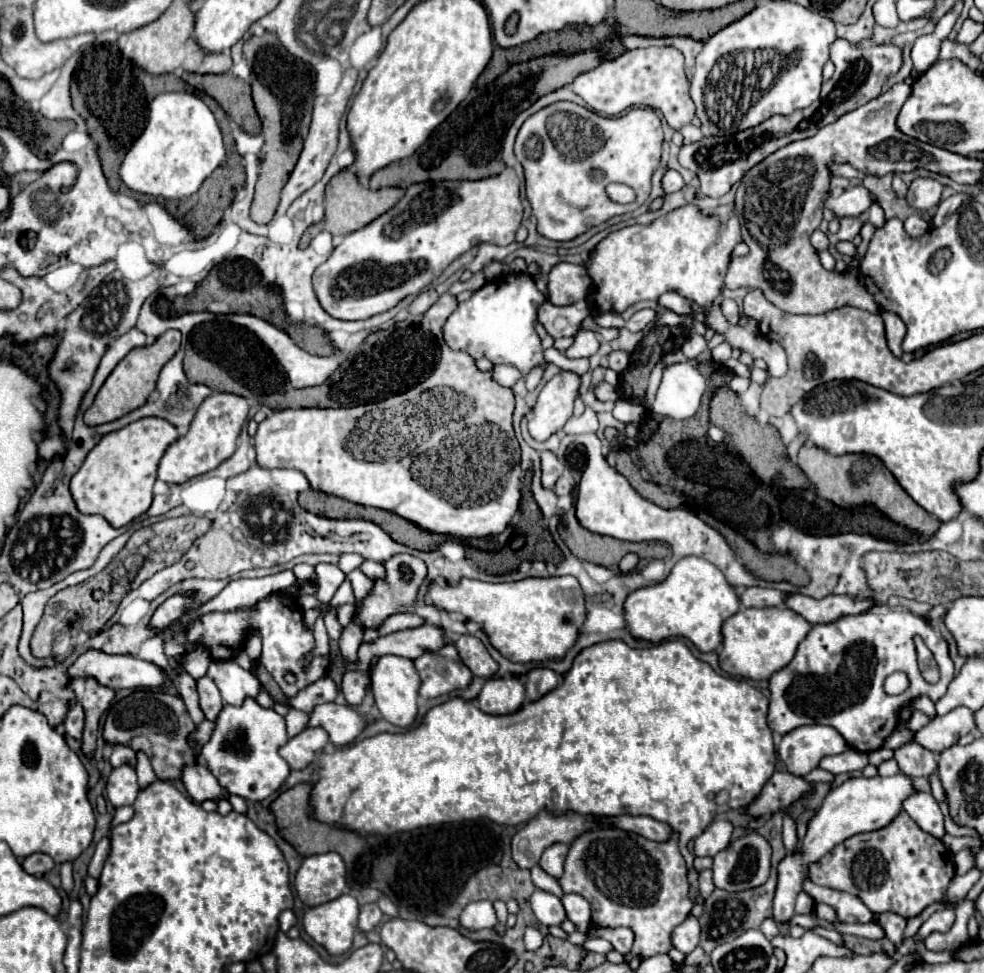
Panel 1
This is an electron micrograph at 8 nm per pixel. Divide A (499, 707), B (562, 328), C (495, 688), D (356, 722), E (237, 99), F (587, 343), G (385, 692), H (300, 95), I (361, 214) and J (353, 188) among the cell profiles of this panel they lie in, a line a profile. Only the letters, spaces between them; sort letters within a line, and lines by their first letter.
A C
B
D
E
F
G
H
I J

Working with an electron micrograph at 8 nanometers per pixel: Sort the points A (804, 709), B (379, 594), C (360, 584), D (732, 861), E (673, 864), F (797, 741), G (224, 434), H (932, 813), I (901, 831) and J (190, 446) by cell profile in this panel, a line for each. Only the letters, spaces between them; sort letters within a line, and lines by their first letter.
A
B
C
D
E
F
G J
H
I

